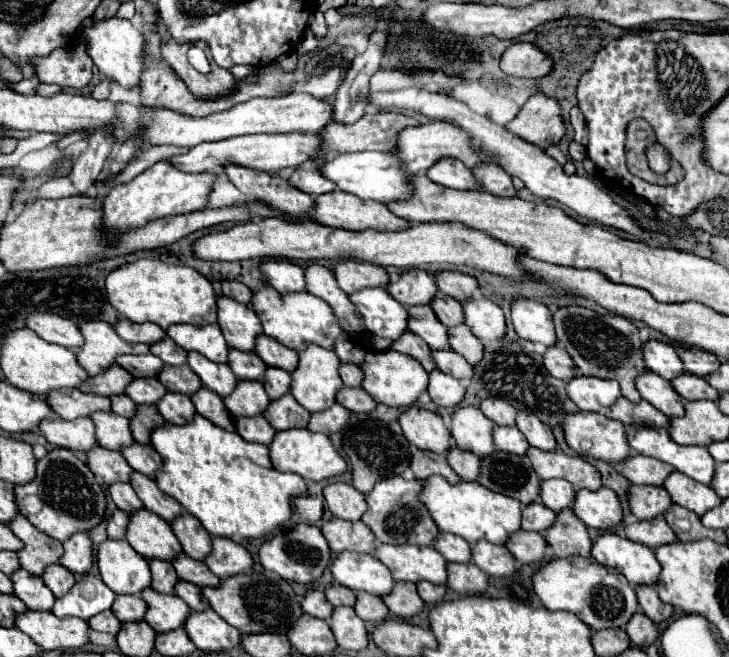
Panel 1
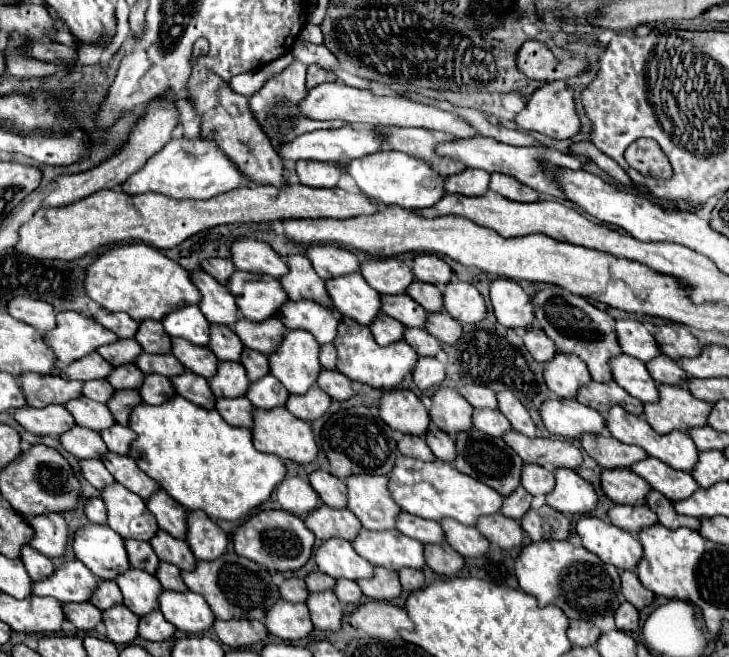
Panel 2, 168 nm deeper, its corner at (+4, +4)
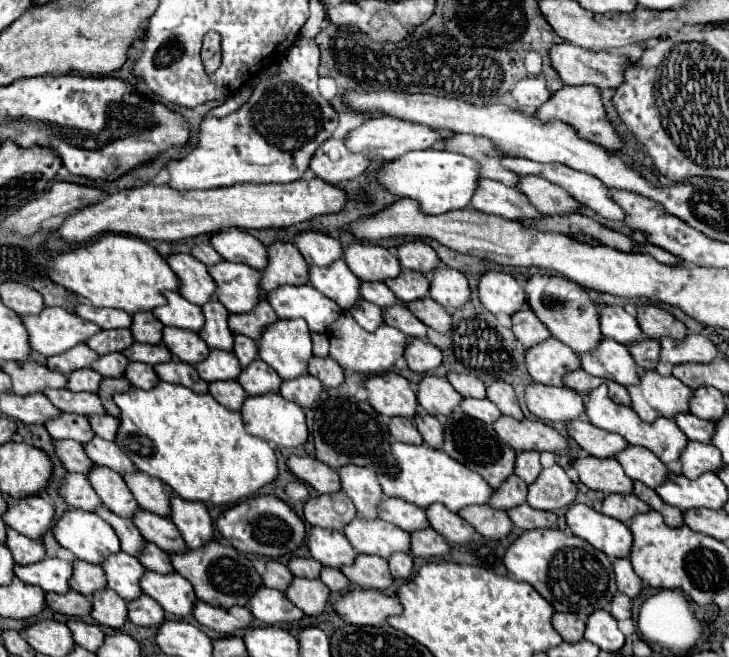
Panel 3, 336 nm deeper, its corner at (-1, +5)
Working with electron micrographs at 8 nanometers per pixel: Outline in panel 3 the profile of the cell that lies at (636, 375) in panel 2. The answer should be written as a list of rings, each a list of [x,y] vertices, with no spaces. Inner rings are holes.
[[[601,338],[599,348],[579,354],[581,368],[597,378],[613,380],[623,386],[639,382],[639,366],[635,366],[629,350],[613,338]]]

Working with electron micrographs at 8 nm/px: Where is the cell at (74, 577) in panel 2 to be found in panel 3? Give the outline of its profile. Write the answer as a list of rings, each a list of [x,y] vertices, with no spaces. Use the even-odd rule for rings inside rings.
[[[43,558],[35,564],[15,564],[15,576],[21,578],[27,584],[41,586],[45,592],[57,592],[63,594],[69,590],[69,578],[71,578],[73,566],[67,560],[59,558]]]

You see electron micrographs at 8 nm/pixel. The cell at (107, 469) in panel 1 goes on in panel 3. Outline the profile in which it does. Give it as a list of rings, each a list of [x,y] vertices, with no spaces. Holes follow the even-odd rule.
[[[61,412],[59,418],[51,418],[51,422],[45,422],[45,428],[51,434],[51,438],[55,438],[55,440],[71,438],[71,440],[85,444],[95,436],[87,418],[79,416],[79,414]]]

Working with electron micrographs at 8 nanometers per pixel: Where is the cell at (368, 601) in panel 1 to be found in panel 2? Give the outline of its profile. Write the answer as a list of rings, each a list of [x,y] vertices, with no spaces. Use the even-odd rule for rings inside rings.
[[[338,579],[336,581],[336,587],[334,587],[334,593],[336,593],[336,597],[342,603],[352,605],[352,607],[360,605],[362,603],[362,597],[364,597],[362,591],[360,591],[360,587],[358,587],[358,583],[356,581],[350,581],[350,579]]]

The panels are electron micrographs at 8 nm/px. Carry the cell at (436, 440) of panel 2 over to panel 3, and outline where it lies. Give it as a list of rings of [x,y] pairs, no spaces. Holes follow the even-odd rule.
[[[419,410],[415,416],[415,426],[419,430],[419,434],[423,436],[425,444],[429,444],[431,448],[441,448],[443,446],[443,426],[439,424],[439,420],[431,414],[427,414],[425,410]]]

